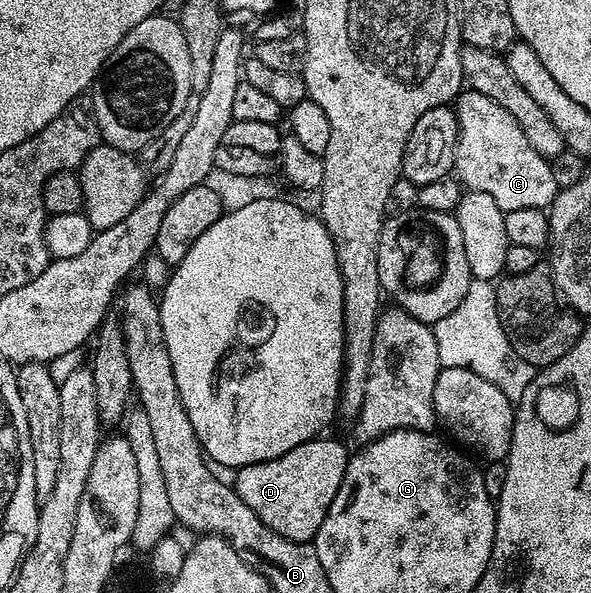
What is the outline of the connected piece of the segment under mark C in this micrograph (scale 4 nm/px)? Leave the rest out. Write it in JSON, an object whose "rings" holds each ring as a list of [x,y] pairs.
{"rings":[[[470,89],[459,92],[453,110],[459,126],[453,171],[460,184],[468,191],[489,193],[505,213],[517,209],[550,208],[561,189],[557,181],[553,181],[549,160],[529,145],[525,133],[521,133],[521,125],[517,125],[497,101]]]}

